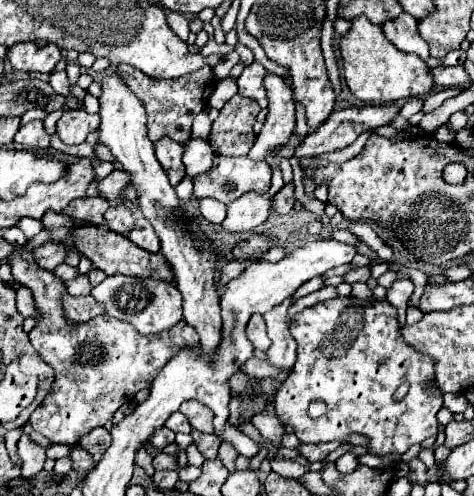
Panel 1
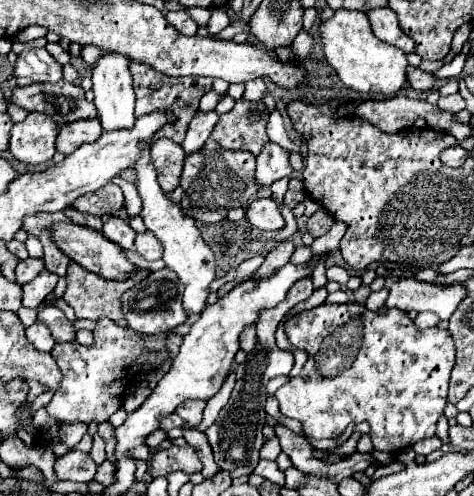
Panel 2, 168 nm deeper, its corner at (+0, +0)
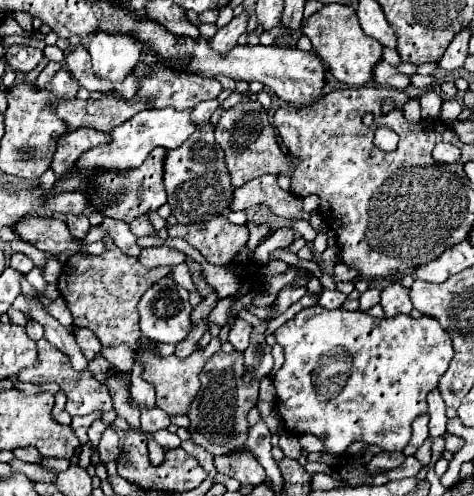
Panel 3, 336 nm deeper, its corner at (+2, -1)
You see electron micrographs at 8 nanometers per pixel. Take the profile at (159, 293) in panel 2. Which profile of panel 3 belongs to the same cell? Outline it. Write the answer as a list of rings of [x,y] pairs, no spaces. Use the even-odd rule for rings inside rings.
[[[168,274],[166,278],[158,280],[138,302],[138,316],[140,316],[140,330],[146,338],[154,342],[168,342],[178,344],[186,338],[190,330],[190,304],[188,304],[188,290],[184,290],[180,284],[174,282],[174,278]]]

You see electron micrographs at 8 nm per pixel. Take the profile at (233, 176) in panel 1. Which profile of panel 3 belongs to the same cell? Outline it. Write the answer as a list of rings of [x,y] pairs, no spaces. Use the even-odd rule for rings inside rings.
[[[212,124],[196,128],[194,134],[180,148],[168,150],[164,162],[164,186],[168,192],[168,204],[172,206],[172,214],[180,224],[208,222],[214,216],[230,212],[234,186],[230,182],[230,172],[226,170],[222,148],[214,140]]]

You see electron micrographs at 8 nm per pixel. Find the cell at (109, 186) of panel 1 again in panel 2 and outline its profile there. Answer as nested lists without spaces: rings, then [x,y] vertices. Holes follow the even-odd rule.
[[[114,183],[104,185],[96,193],[88,193],[88,197],[78,197],[72,207],[80,213],[92,213],[92,215],[108,215],[120,211],[124,203],[122,189]]]

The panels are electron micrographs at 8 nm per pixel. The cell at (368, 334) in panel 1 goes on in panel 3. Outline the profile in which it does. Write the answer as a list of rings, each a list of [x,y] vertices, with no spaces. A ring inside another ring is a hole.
[[[312,306],[312,308],[304,308],[302,312],[298,312],[292,320],[288,320],[284,326],[280,326],[276,330],[276,342],[284,348],[286,360],[282,364],[282,368],[276,372],[274,376],[274,388],[276,388],[276,406],[278,412],[286,424],[286,428],[294,434],[304,434],[310,432],[314,436],[318,436],[320,440],[324,440],[326,444],[326,452],[332,454],[344,454],[346,446],[352,440],[362,440],[362,442],[370,442],[374,446],[378,446],[384,452],[394,452],[394,450],[404,450],[404,446],[410,442],[412,436],[412,422],[428,412],[428,404],[426,404],[426,396],[438,388],[438,382],[442,378],[442,374],[448,370],[448,364],[452,360],[452,340],[448,336],[448,332],[440,326],[440,322],[436,318],[430,316],[422,316],[418,320],[410,318],[410,316],[394,316],[394,318],[372,318],[366,312],[346,312],[342,308],[336,310],[328,310],[322,306]]]

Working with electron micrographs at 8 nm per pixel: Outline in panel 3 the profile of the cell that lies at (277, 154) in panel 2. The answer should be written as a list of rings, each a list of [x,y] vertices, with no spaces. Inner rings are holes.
[[[264,174],[262,178],[254,178],[234,190],[232,210],[248,210],[254,206],[268,206],[274,214],[282,218],[304,218],[302,200],[292,192],[284,192],[278,186],[276,174]]]

